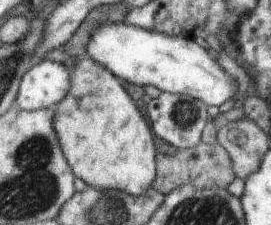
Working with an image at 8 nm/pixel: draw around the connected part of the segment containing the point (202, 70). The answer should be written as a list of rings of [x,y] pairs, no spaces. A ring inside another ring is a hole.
[[[106,22],[94,28],[90,33],[85,56],[130,85],[152,85],[169,94],[186,94],[207,106],[220,107],[237,90],[235,79],[222,71],[216,58],[212,59],[193,39],[169,36],[126,22]]]

